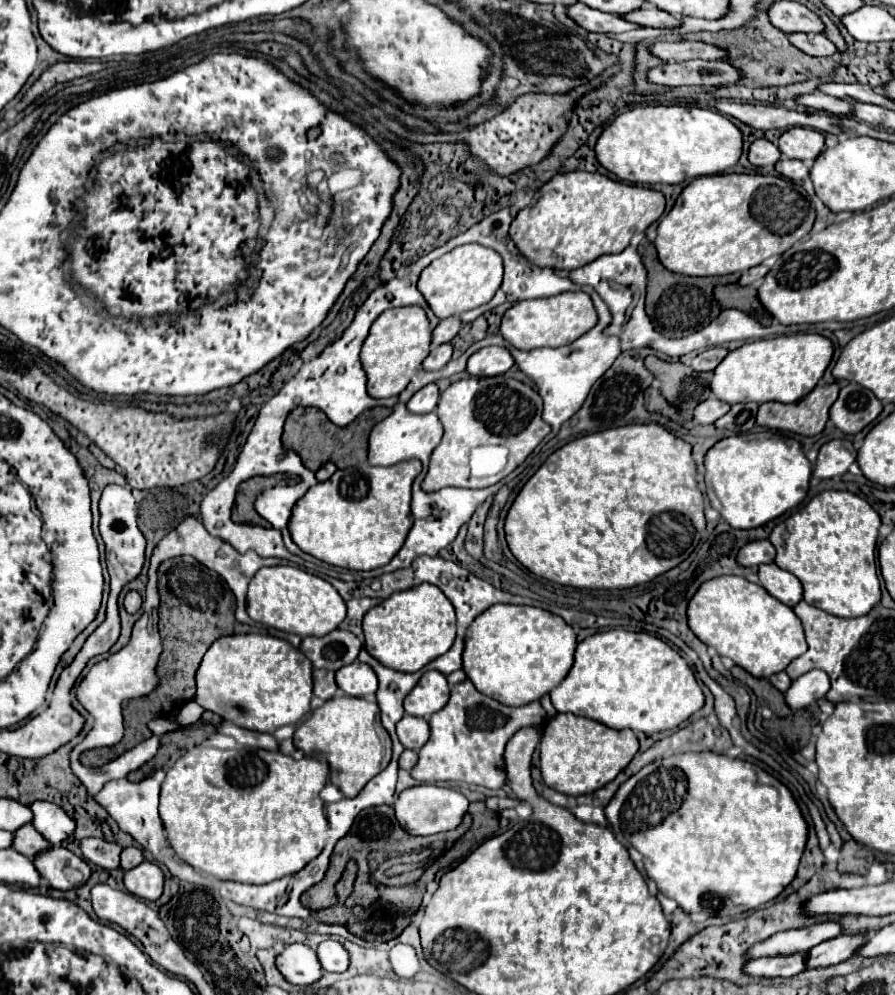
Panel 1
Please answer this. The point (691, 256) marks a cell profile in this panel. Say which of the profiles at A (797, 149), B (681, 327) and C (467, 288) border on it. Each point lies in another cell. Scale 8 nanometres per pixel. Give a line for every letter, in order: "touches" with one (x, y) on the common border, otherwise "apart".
A: apart
B: touches (675, 271)
C: apart

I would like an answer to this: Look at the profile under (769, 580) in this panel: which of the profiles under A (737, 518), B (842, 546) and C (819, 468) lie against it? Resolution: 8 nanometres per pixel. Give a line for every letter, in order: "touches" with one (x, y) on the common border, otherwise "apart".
A: apart
B: touches (793, 574)
C: apart

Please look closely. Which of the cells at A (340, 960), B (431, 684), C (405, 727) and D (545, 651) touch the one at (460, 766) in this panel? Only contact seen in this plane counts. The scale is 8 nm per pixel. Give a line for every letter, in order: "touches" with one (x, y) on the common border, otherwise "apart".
A: apart
B: touches (443, 705)
C: touches (428, 736)
D: touches (495, 699)

